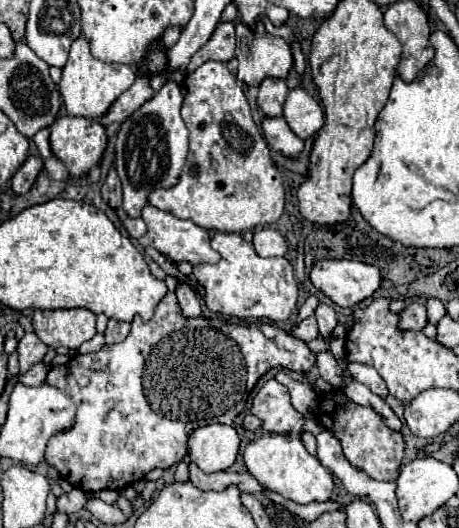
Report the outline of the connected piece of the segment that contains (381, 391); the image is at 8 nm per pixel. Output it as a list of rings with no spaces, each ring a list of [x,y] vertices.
[[[351,362],[351,364],[347,364],[347,368],[349,368],[351,376],[353,376],[357,382],[361,382],[361,384],[369,386],[377,396],[381,396],[381,398],[387,398],[387,396],[389,396],[387,384],[381,380],[381,376],[377,374],[377,370],[375,370],[375,368],[365,366],[365,364],[353,364],[353,362]]]

